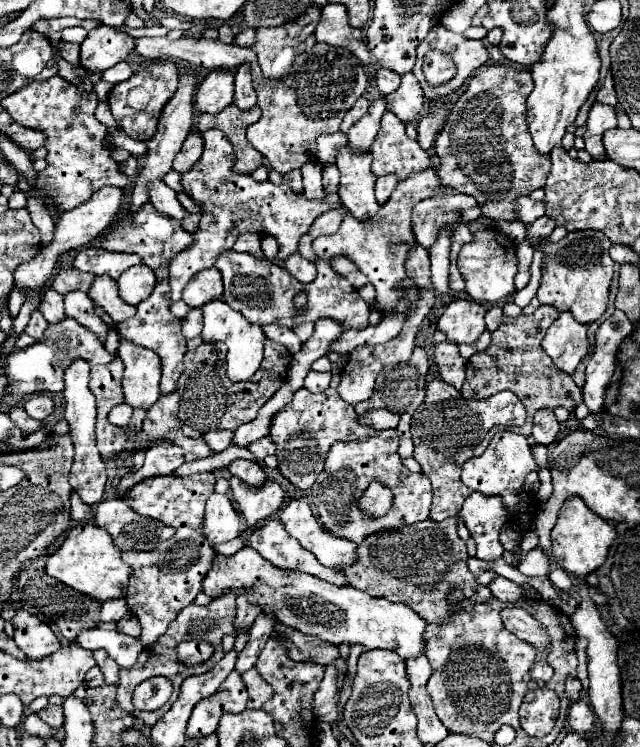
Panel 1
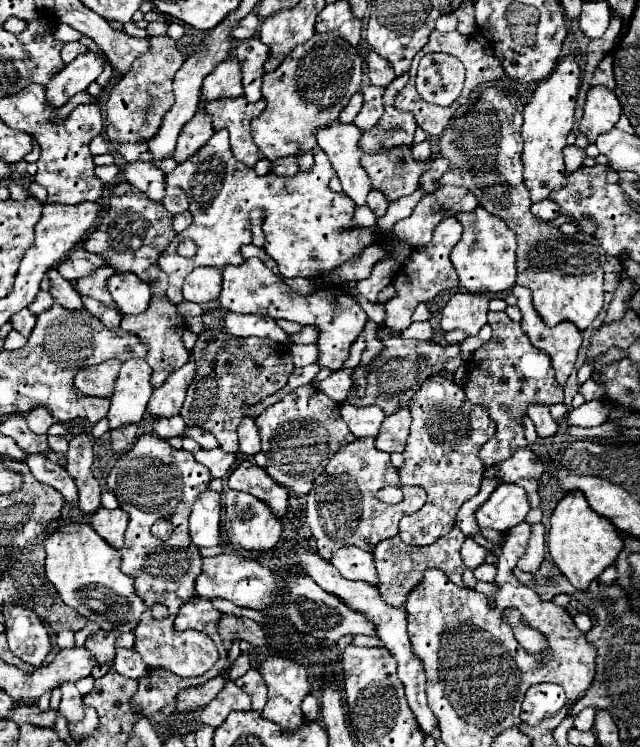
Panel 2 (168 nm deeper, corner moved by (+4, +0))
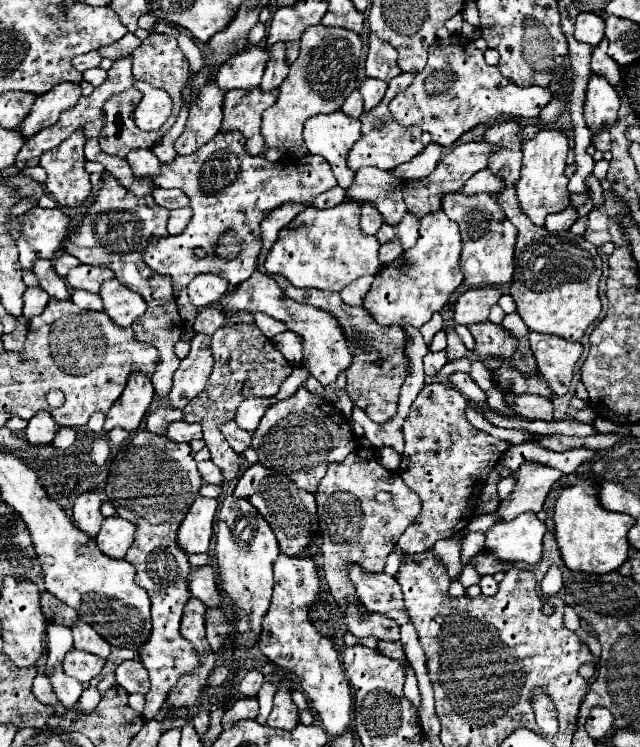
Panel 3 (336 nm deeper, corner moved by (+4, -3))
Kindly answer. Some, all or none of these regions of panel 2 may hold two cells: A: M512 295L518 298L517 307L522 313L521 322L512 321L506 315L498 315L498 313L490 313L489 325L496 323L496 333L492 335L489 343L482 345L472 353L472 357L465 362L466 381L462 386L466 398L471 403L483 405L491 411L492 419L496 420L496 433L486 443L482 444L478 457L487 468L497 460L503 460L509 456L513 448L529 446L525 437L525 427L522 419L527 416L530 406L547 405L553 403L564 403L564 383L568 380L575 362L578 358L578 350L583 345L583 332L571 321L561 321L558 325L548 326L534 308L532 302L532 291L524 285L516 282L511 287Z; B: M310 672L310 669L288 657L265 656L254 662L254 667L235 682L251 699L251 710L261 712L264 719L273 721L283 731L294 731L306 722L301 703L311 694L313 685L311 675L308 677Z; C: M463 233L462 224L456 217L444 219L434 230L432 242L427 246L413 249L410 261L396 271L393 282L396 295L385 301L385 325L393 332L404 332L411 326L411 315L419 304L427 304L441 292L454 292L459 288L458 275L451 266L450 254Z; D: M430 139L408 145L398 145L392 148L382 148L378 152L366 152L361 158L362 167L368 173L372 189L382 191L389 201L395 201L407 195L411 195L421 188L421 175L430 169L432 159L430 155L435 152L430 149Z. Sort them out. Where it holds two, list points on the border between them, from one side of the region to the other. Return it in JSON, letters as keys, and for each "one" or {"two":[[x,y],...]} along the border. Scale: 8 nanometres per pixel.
{"A":{"two":[[521,322],[520,326],[529,341],[549,357],[554,378],[562,386]]},"B":{"two":[[253,667],[266,685],[266,701],[261,711]]},"C":"one","D":{"two":[[411,146],[411,153],[416,158],[429,158]]}}

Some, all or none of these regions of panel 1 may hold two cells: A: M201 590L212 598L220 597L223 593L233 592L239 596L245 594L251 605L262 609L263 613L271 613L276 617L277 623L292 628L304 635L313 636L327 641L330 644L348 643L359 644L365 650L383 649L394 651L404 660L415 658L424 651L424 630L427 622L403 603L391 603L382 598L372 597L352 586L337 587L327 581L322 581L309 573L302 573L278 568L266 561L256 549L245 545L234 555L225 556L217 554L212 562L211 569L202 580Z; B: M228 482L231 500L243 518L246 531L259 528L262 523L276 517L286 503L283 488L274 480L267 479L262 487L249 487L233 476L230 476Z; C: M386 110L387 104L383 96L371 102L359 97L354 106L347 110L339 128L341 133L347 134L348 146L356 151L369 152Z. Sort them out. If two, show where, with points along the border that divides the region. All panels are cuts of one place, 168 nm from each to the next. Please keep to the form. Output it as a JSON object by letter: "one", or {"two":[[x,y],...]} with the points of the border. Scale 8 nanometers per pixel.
{"A":"one","B":"one","C":{"two":[[371,102],[365,113],[347,133]]}}

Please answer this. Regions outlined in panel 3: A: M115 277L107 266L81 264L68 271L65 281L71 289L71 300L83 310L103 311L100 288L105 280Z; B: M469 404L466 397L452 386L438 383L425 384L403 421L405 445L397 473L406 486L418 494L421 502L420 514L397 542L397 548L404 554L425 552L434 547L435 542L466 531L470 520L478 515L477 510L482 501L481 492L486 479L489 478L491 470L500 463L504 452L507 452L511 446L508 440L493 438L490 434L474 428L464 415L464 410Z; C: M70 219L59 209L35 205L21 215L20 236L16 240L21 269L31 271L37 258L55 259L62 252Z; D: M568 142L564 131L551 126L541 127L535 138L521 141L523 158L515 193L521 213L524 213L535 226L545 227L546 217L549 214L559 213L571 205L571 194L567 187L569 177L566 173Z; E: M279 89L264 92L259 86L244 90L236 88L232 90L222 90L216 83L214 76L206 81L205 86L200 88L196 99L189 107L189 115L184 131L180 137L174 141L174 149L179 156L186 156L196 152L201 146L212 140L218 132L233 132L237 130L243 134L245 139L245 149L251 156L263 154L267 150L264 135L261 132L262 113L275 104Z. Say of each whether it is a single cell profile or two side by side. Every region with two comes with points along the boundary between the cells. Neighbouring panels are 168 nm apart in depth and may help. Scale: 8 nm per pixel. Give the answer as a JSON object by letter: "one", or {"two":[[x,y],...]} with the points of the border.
{"A":{"two":[[71,289],[79,288],[98,294]]},"B":"one","C":"one","D":"one","E":{"two":[[226,91],[222,106],[221,130]]}}

